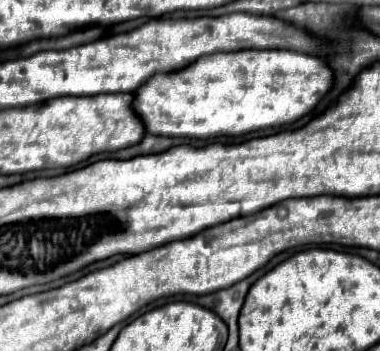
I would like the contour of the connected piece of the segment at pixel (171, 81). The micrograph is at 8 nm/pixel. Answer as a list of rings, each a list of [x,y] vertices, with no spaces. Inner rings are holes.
[[[239,50],[237,54],[211,54],[205,58],[199,58],[197,62],[191,62],[189,66],[185,66],[185,70],[175,70],[173,74],[153,74],[153,78],[149,78],[149,82],[141,84],[137,90],[133,90],[133,110],[135,114],[141,118],[141,122],[145,124],[145,130],[149,134],[157,134],[157,136],[189,136],[189,138],[211,138],[211,136],[237,136],[237,134],[245,134],[245,132],[253,132],[259,128],[269,128],[269,126],[281,126],[281,124],[289,124],[295,122],[297,118],[305,116],[311,108],[317,106],[317,102],[329,92],[333,84],[333,72],[325,66],[325,62],[321,58],[313,58],[309,54],[301,54],[301,52],[293,52],[293,50]]]

